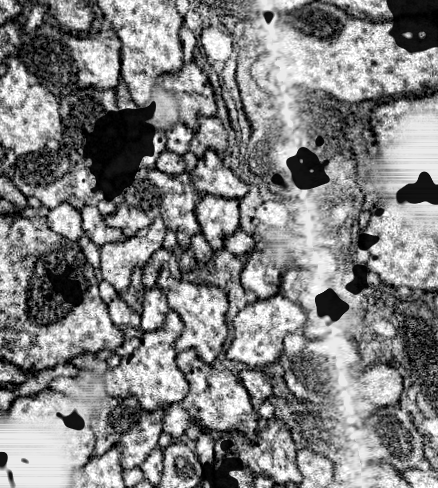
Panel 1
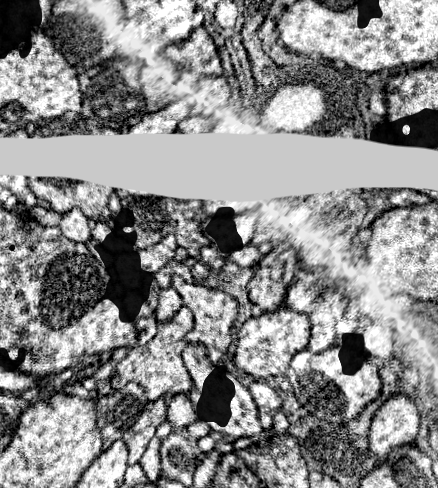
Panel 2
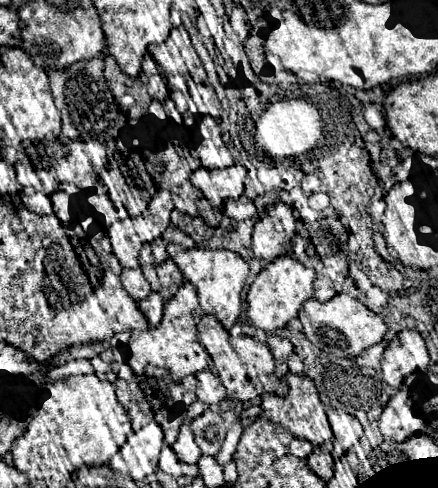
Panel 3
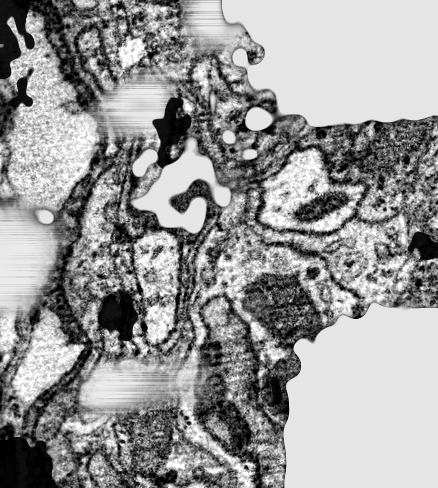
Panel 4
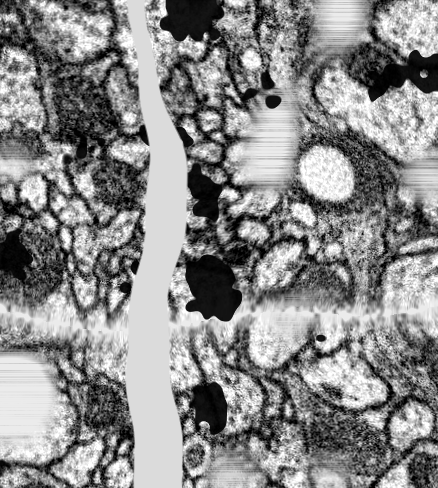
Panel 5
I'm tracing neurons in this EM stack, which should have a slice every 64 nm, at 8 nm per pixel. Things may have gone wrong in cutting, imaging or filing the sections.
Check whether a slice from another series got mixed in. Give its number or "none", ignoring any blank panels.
4

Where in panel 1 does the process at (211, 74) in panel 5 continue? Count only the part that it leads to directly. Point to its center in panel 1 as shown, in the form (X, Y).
(195, 96)

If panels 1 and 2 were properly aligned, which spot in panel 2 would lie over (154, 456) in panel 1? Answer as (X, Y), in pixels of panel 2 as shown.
(150, 451)

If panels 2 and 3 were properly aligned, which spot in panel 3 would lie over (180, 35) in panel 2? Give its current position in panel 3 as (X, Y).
(161, 43)

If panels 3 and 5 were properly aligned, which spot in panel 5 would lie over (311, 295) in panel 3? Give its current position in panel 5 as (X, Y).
(313, 346)

